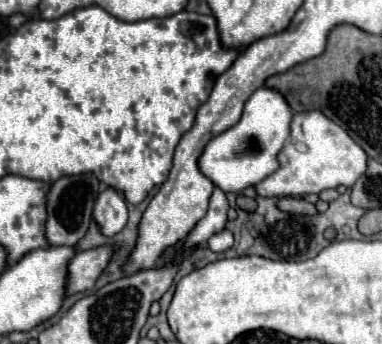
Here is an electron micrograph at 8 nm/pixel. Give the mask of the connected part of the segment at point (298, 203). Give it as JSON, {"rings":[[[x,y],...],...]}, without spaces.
{"rings":[[[282,197],[278,201],[278,205],[280,205],[280,209],[294,213],[294,215],[316,215],[318,213],[316,207],[302,197]]]}

